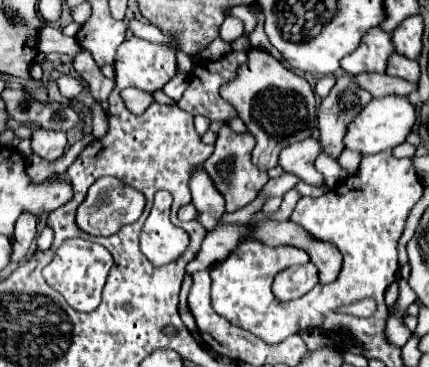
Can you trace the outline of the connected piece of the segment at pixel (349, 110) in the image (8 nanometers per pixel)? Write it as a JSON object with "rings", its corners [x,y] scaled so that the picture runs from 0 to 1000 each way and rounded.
{"rings":[[[802,202],[783,218],[779,240],[751,272],[741,300],[741,387],[755,420],[765,420],[779,436],[797,420],[811,338],[862,272],[867,262],[834,240],[821,207]]]}

